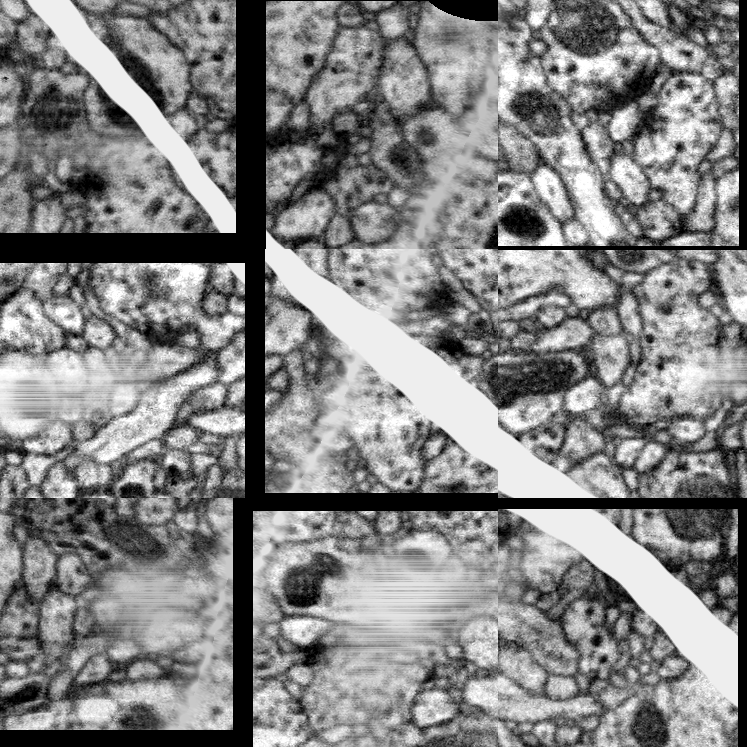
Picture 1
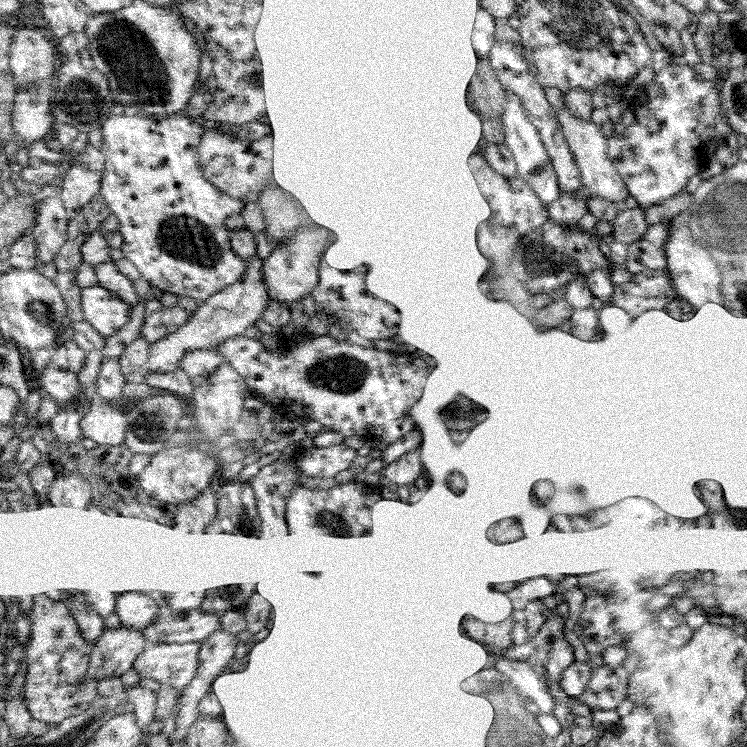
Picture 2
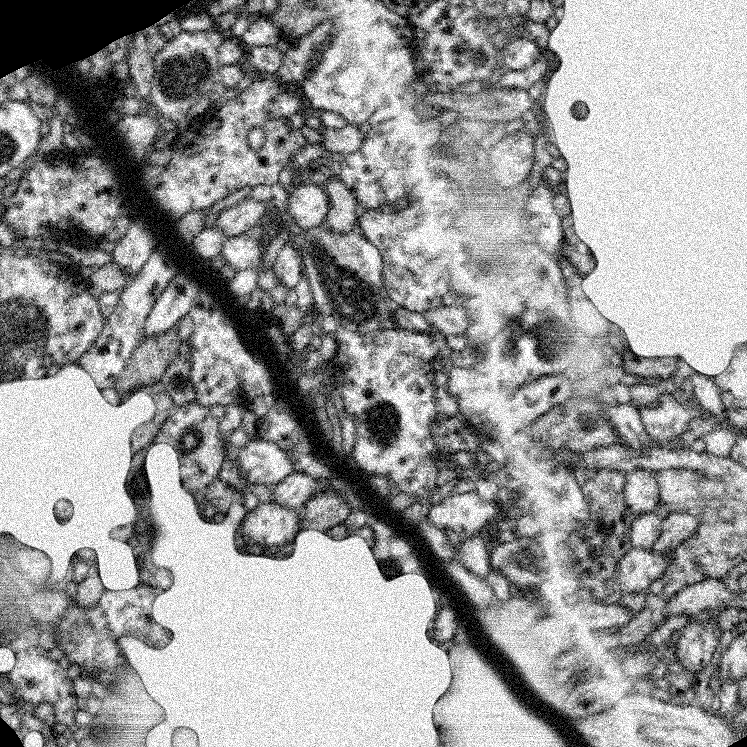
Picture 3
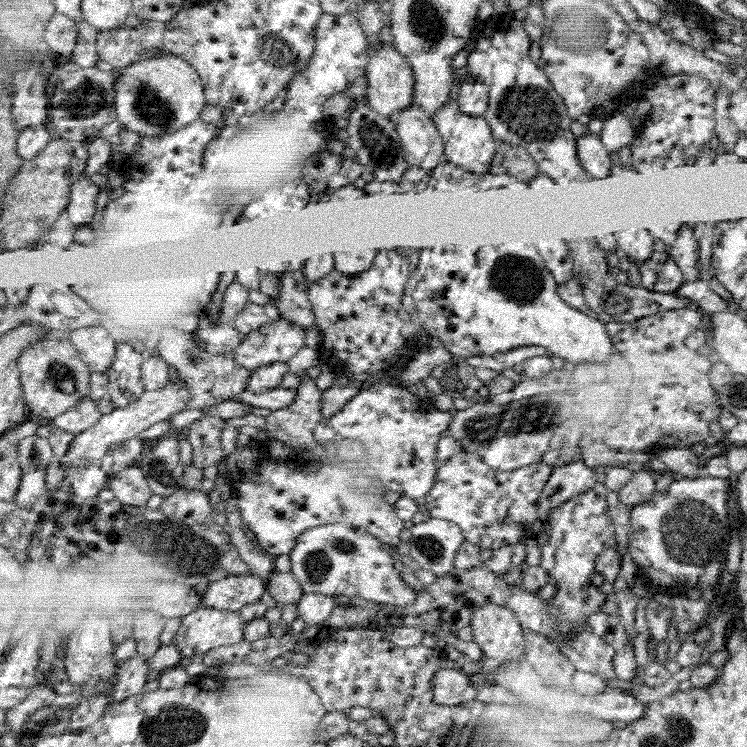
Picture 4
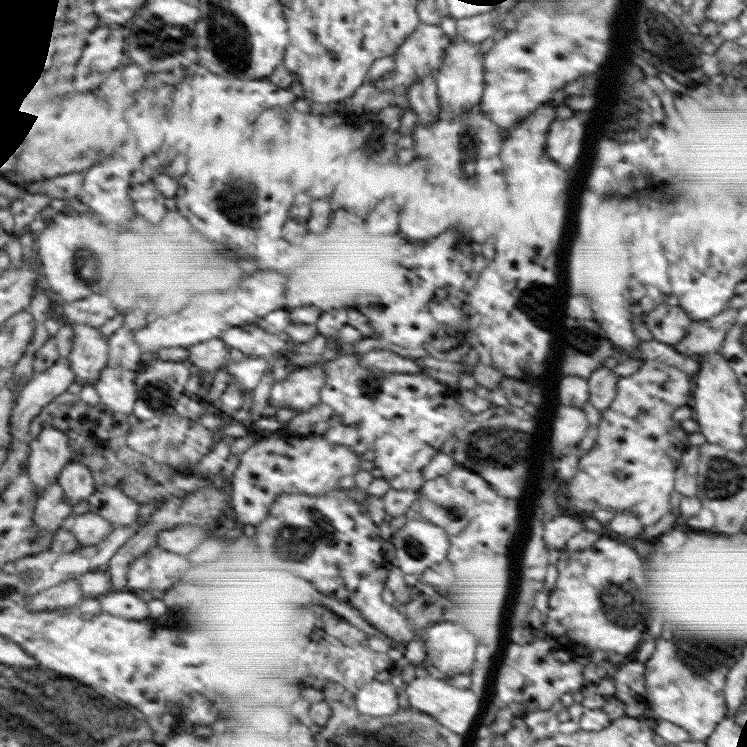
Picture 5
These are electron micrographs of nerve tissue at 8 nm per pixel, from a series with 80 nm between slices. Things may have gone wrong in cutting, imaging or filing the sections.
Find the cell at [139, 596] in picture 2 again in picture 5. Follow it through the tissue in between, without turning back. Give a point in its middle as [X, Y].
[114, 506]

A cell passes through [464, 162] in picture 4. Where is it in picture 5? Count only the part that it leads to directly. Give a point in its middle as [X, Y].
[535, 182]

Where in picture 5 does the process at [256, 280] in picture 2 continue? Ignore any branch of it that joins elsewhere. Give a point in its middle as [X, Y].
[206, 317]

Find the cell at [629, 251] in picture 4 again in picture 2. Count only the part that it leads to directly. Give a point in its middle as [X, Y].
[600, 176]

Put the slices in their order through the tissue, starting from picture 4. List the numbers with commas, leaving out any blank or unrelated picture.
4, 1, 5, 3, 2

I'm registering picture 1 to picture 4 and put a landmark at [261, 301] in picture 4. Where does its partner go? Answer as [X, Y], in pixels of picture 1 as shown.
[238, 313]

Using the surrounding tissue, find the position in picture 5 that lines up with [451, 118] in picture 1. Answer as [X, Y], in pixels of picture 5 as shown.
[498, 146]

